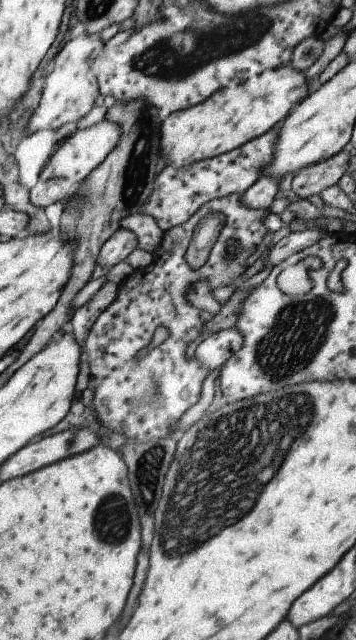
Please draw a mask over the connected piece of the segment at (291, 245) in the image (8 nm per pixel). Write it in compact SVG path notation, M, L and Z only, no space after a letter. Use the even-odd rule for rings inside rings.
M306 228L290 232L270 246L268 256L264 259L264 265L271 264L273 267L294 253L305 251L309 246L313 246L325 232L325 229L319 228Z

